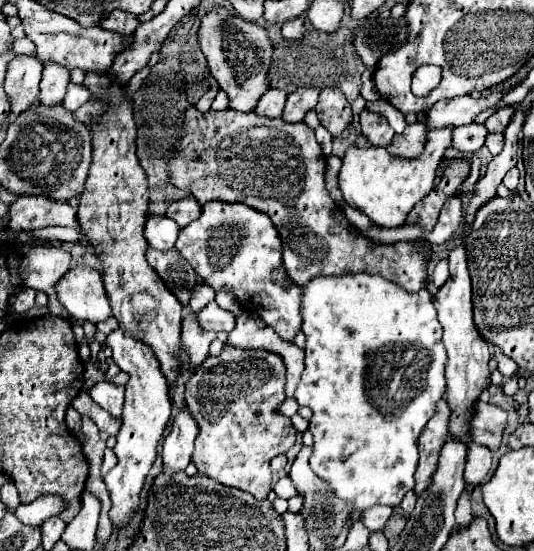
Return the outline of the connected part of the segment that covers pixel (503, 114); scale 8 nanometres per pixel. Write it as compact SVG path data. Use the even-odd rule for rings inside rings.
M504 105L494 115L490 115L484 125L488 127L488 131L500 131L502 133L506 123L512 119L512 115L514 115L514 107L512 105Z

